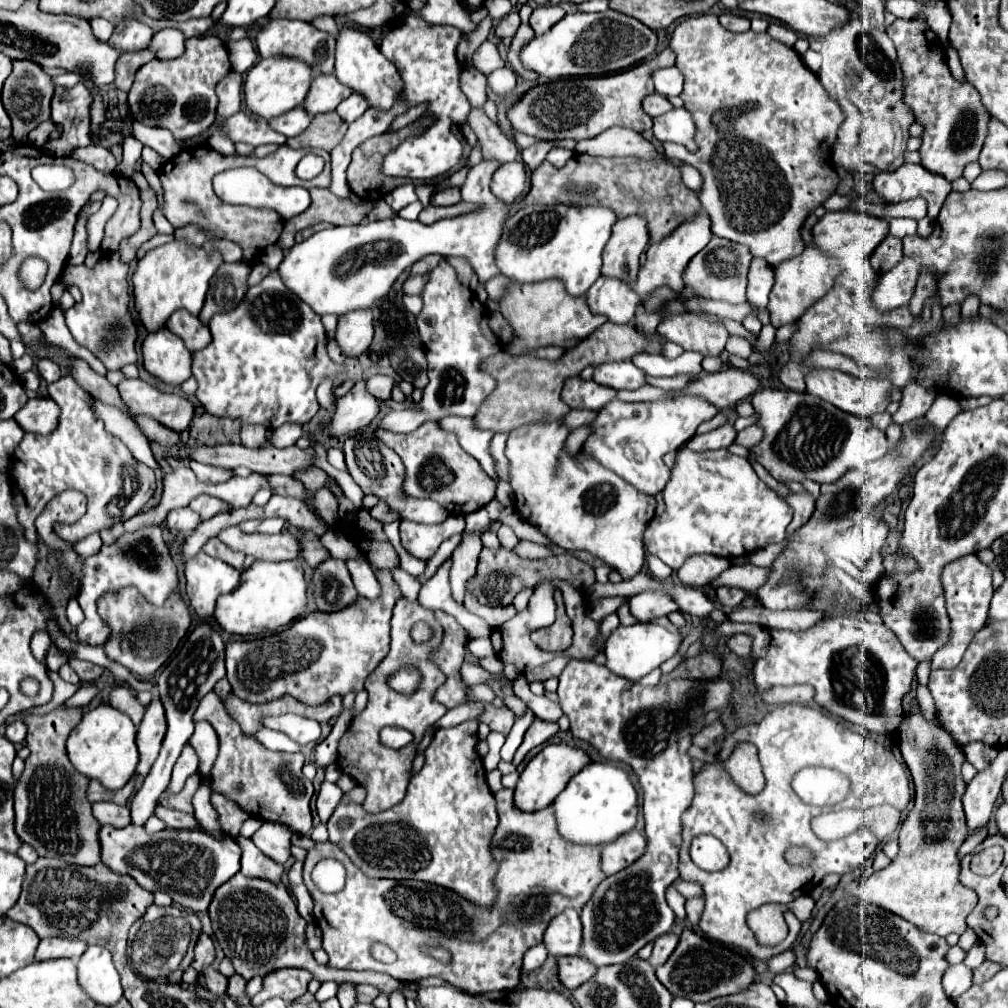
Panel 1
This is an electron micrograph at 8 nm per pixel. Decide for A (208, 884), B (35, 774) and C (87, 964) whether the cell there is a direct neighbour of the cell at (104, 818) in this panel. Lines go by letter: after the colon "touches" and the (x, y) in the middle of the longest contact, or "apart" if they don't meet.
A: touches (115, 826)
B: touches (94, 817)
C: apart

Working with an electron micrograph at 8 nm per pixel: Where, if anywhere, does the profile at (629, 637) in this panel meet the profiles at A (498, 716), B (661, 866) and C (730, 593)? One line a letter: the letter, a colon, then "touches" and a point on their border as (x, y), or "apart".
A: apart
B: touches (620, 676)
C: apart

